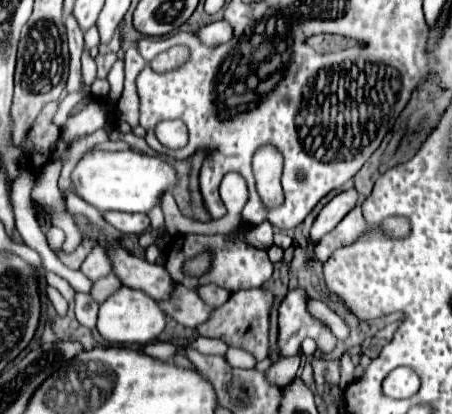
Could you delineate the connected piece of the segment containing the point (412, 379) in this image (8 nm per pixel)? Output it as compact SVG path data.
M399 367L388 374L382 384L382 391L391 398L411 398L419 390L419 378L410 367Z

